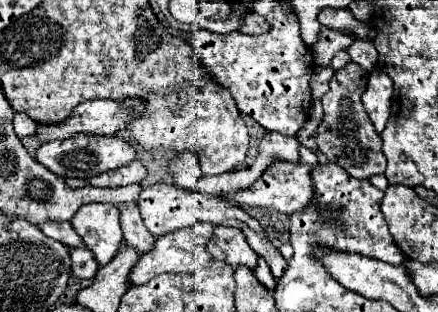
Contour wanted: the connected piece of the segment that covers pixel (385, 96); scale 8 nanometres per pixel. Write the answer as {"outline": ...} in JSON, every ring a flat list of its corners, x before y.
{"outline":[[374,71,368,81,368,89,362,95,362,103,376,127,376,131,384,131,384,125,390,117,390,105,392,105,392,79,382,73]]}

